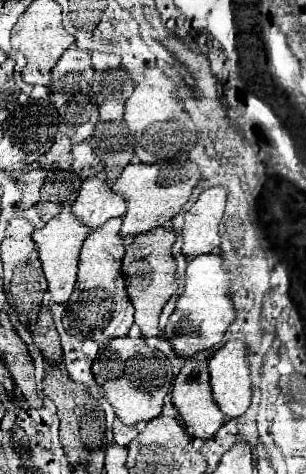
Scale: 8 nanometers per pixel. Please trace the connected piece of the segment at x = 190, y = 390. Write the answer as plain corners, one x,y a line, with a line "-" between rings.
189,360
185,362
185,366
181,368
181,372
177,374
175,382
173,382
173,392
171,392
171,404
177,408
177,418
179,422
183,422
185,430
193,436
193,438
201,438
201,440
209,440
213,438
213,434
219,430
219,426
225,422
223,414
219,412
217,404
211,398
211,386
209,386
209,372
207,372
207,362
195,362

